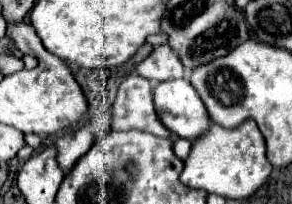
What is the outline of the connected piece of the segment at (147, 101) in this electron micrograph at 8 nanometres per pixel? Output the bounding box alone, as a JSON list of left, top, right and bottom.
[112,75,172,137]

